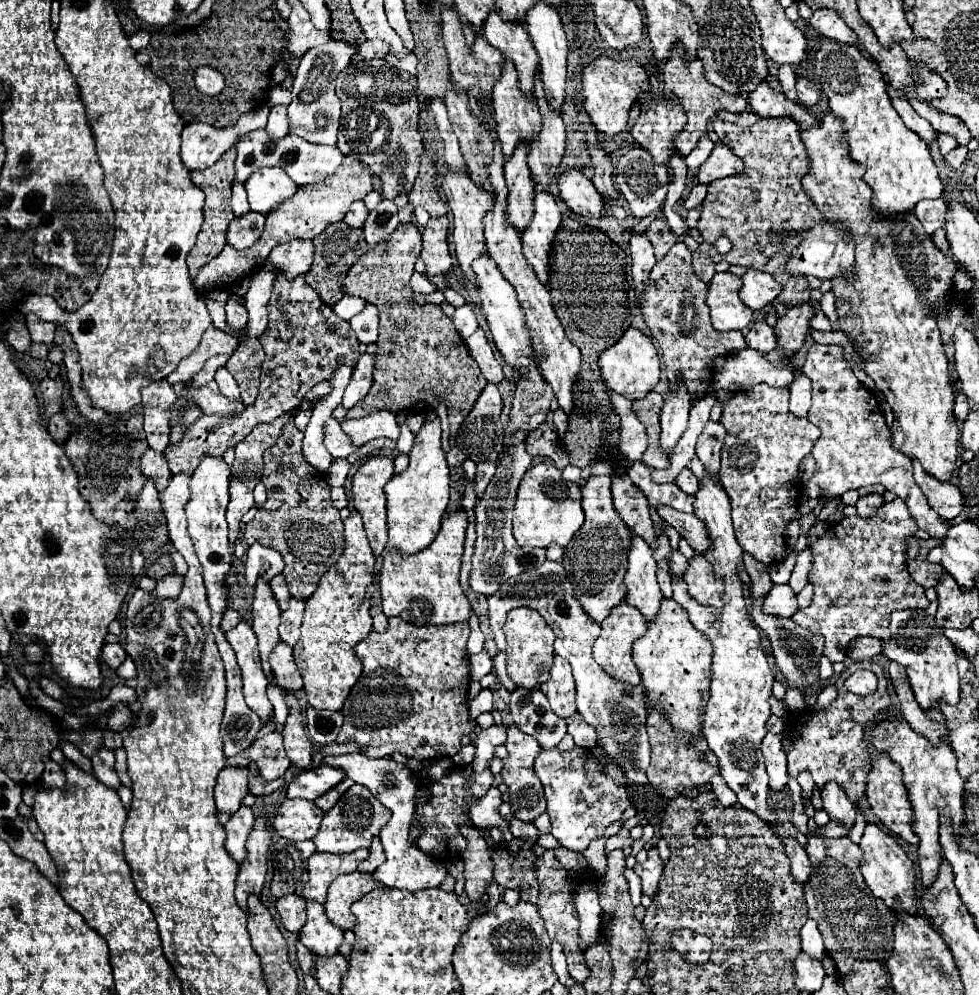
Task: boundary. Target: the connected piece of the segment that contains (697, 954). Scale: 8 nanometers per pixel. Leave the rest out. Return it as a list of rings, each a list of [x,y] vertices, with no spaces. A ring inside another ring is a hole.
[[[679,929],[673,933],[671,947],[679,951],[689,963],[703,963],[709,961],[711,955],[711,939],[707,935],[699,935],[689,929]]]

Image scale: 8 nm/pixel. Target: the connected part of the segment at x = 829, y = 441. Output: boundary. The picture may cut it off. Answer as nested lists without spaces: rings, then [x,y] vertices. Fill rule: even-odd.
[[[813,343],[801,371],[813,383],[813,405],[807,419],[821,429],[821,437],[811,451],[817,469],[805,483],[809,499],[819,499],[823,491],[835,497],[849,489],[881,483],[887,491],[895,493],[907,503],[919,529],[927,531],[931,537],[945,537],[949,525],[943,523],[929,507],[927,497],[913,479],[911,459],[893,447],[893,435],[885,423],[885,417],[881,411],[875,411],[877,399],[851,373],[851,365],[845,361],[843,349],[837,345]]]

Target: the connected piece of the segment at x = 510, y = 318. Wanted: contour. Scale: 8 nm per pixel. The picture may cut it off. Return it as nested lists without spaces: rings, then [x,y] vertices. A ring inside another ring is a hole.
[[[487,247],[483,249],[481,257],[473,261],[471,267],[473,267],[475,277],[477,277],[477,293],[481,297],[481,311],[485,313],[485,319],[489,323],[489,329],[491,329],[491,335],[493,335],[493,341],[495,341],[497,349],[501,351],[503,359],[511,367],[517,365],[519,373],[525,373],[527,367],[529,367],[529,357],[535,359],[535,353],[533,353],[533,347],[531,347],[531,339],[527,337],[527,325],[523,321],[523,311],[519,309],[515,289],[503,277],[503,273],[499,271],[497,263],[491,259]]]

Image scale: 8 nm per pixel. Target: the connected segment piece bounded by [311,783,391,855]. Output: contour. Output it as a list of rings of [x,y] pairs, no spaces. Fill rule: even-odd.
[[[355,783],[347,789],[347,793],[343,793],[343,797],[335,803],[335,807],[323,815],[321,827],[311,841],[315,843],[319,853],[345,855],[345,853],[351,853],[361,847],[367,849],[371,845],[373,837],[379,835],[381,827],[389,819],[391,819],[391,811],[375,795],[371,795],[371,791],[365,785]]]

